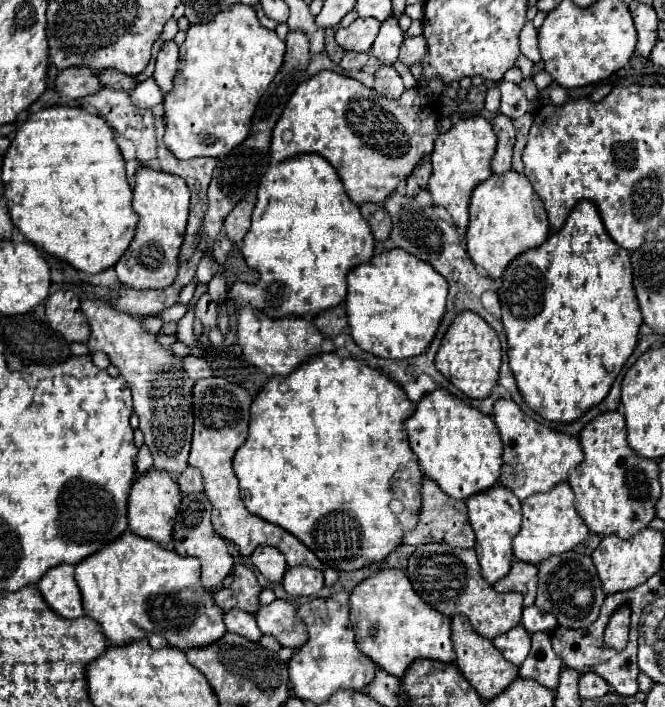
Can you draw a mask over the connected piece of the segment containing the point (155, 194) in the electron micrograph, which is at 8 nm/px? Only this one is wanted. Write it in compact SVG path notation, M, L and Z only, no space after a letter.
M142 165L136 173L132 207L140 215L140 223L136 227L132 245L114 267L118 283L138 291L170 287L178 275L178 255L188 223L190 189L180 177Z

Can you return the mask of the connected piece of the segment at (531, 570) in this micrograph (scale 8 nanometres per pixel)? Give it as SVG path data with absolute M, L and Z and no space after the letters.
M516 561L508 573L508 577L500 579L494 589L498 593L508 593L508 591L516 591L526 595L528 593L528 605L534 603L536 599L536 589L538 589L538 577L536 577L536 565L524 563L524 561Z

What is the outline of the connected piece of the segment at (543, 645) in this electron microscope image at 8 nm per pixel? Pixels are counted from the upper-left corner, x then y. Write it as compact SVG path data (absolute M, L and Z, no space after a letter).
M548 633L532 635L532 649L520 667L522 679L534 679L548 689L556 689L558 677L564 669L564 661L554 653Z

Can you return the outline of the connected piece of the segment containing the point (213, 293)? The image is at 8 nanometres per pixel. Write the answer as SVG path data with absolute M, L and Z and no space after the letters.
M222 269L212 277L210 285L208 285L208 295L214 303L222 303L226 299L226 293L228 293L228 285L226 285L226 279L224 279L224 273Z

